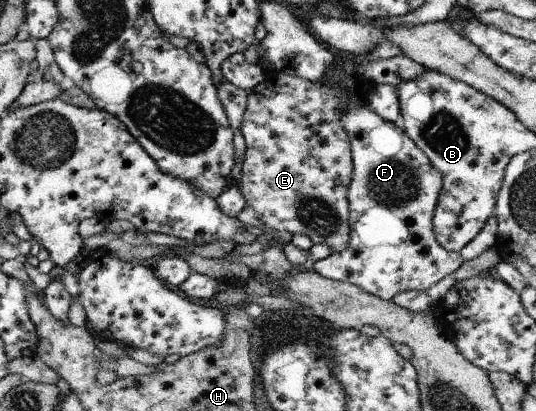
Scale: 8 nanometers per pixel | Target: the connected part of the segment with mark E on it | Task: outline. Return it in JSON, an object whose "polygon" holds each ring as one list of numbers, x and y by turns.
{"polygon":[[269,71,266,73,264,81,260,81,260,83,258,83,256,87,252,87,252,89,246,90,246,93,248,93,248,95,246,95,246,111,244,111,242,125,240,126,242,135,246,141,246,154,238,188,246,200,246,206,254,209,258,214,258,219,260,219,268,229,273,229,277,232,286,231,290,234,306,235,312,240,314,245,318,243,328,245,332,251,341,253,351,239,350,223,348,223,350,211,348,187,352,179,353,160,348,135,346,135,346,131,344,131,344,127,342,127,342,123,340,123,340,117,342,117,342,113,344,113,344,98,339,97,336,99,337,95,334,95,332,91,330,91,330,87,332,87,330,83,326,83,326,87,324,87,324,85,318,85,318,83,312,83,312,81,306,81,306,79,300,79,300,77,292,77,287,73]]}

